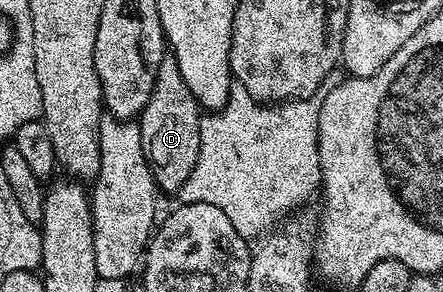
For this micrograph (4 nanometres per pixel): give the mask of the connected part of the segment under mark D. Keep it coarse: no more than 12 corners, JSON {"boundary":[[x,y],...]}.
{"boundary":[[175,57],[138,116],[161,194],[179,194],[200,150],[202,110]]}

